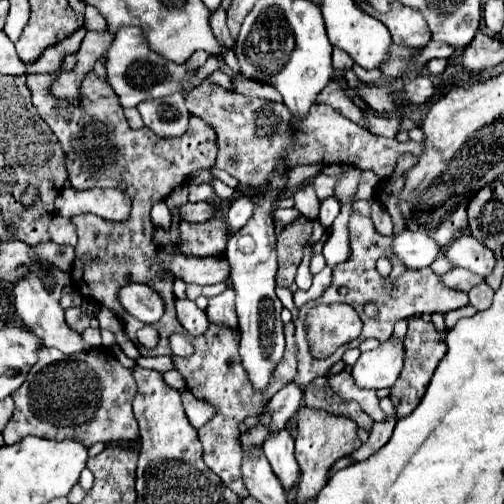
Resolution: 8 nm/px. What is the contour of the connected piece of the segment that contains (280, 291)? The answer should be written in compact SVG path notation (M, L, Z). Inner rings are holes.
M276 285L276 295L282 302L283 307L287 308L292 313L292 321L295 322L298 318L299 309L297 309L293 302L293 294L287 288L282 288Z

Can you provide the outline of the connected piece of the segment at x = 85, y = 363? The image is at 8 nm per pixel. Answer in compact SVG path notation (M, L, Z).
M38 348L38 362L30 368L24 384L12 392L14 398L14 414L6 424L2 436L6 444L20 442L26 436L38 438L54 438L54 440L80 440L86 446L96 442L104 444L120 444L122 440L136 440L138 438L138 424L132 412L132 398L136 394L136 382L132 372L110 354L108 348L90 348L88 352L76 352L72 356L62 354L56 348Z

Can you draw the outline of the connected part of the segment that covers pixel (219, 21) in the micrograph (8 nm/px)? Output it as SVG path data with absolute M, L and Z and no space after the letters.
M218 8L212 16L210 16L210 26L212 26L212 32L216 36L216 40L228 48L234 46L234 40L230 38L228 34L228 28L226 28L226 12L224 8Z

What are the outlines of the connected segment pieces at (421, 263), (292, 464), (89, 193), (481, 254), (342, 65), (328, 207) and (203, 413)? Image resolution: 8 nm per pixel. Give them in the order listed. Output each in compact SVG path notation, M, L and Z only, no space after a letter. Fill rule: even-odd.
M402 230L392 236L392 252L406 268L420 270L434 262L440 248L432 238L424 236L422 232Z
M288 428L268 432L264 440L264 454L274 470L274 474L280 478L286 490L296 486L300 470L294 458L294 436L290 434Z
M72 186L64 188L56 198L56 214L58 216L78 216L84 212L92 212L106 220L124 222L130 216L130 200L120 190L76 190Z
M458 236L448 248L446 248L446 258L454 268L466 268L474 274L488 276L494 268L494 256L492 252L478 242L474 236Z
M334 48L334 52L332 52L332 66L338 68L338 70L348 70L348 68L352 68L352 58L344 50Z
M334 194L326 200L322 200L322 204L320 204L320 222L322 222L324 228L332 226L334 218L338 216L338 210L340 210L340 200Z
M184 392L182 394L182 402L184 402L184 410L186 410L186 416L190 420L190 424L194 428L200 428L204 422L208 422L214 414L214 408L204 402L204 400L198 400L192 396L192 392Z

